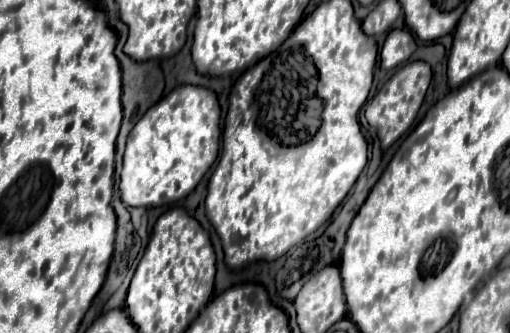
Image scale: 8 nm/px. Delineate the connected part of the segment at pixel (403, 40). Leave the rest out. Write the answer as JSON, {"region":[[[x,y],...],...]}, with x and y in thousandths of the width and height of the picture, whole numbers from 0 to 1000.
{"region":[[[767,90],[747,150],[747,204],[771,210],[786,192],[798,192],[814,150],[818,126],[802,90]]]}

